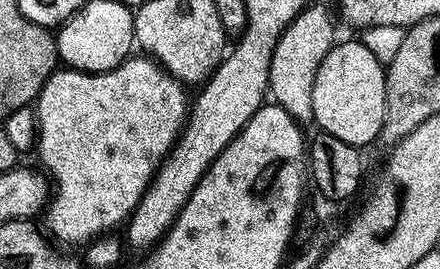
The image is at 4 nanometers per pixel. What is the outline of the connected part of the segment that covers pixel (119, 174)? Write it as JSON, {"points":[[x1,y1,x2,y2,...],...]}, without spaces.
{"points":[[147,55,136,56,129,56,127,61,105,73,57,68,46,79,34,102,37,127,34,153,40,156,39,164,54,186,46,206,47,232,61,246,92,243,111,234,108,233,111,229,119,225,121,228,184,132,190,114,190,95,188,99,185,82,167,73,159,61]]}

